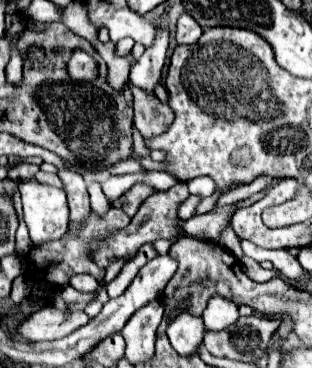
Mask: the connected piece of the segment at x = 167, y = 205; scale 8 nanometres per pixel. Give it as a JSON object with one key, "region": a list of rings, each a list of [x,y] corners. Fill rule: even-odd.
{"region":[[[178,182],[176,186],[172,186],[166,192],[154,192],[148,200],[144,200],[144,204],[140,206],[140,210],[136,212],[136,216],[132,218],[132,222],[128,224],[128,228],[124,228],[124,232],[113,232],[108,235],[104,241],[93,241],[90,244],[90,250],[93,260],[100,268],[108,268],[110,264],[114,264],[116,260],[124,258],[124,260],[132,260],[138,250],[146,244],[146,242],[154,242],[158,238],[174,238],[182,232],[180,228],[180,218],[178,218],[178,206],[188,198],[188,186],[184,182]]]}

